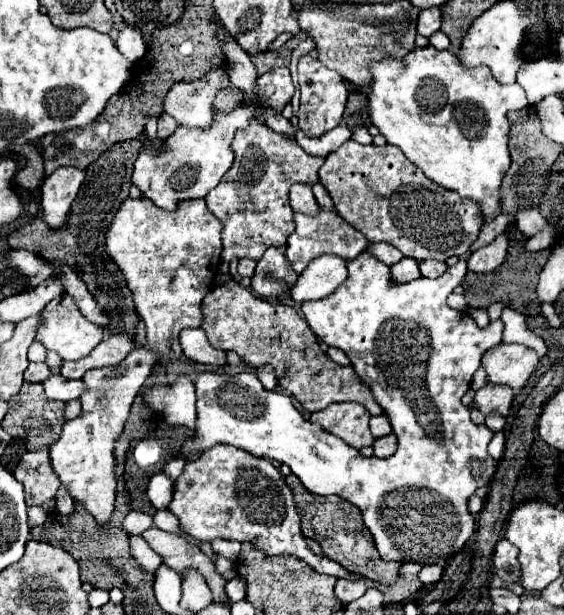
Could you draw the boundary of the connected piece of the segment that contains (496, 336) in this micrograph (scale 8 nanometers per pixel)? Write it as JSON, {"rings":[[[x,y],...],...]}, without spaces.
{"rings":[[[363,251],[355,259],[347,261],[345,283],[341,283],[331,295],[317,301],[305,301],[301,307],[317,339],[347,353],[357,377],[369,385],[375,401],[393,423],[397,451],[391,457],[363,457],[343,439],[329,435],[329,431],[317,427],[317,423],[309,423],[309,419],[305,419],[293,405],[289,395],[267,391],[257,375],[249,371],[233,377],[225,373],[197,375],[197,429],[195,437],[183,445],[183,453],[193,455],[217,443],[227,443],[255,457],[275,459],[287,465],[309,491],[317,495],[339,495],[361,509],[363,523],[371,531],[381,559],[403,563],[413,561],[419,565],[447,565],[447,561],[463,549],[475,531],[475,519],[467,505],[453,505],[457,503],[457,499],[453,499],[453,491],[473,495],[479,487],[489,483],[497,467],[487,453],[493,431],[471,421],[471,409],[461,403],[461,397],[467,393],[475,371],[481,365],[483,353],[501,343],[503,323],[497,319],[481,329],[465,311],[453,311],[447,305],[447,295],[453,293],[465,273],[467,261],[459,259],[459,263],[449,267],[441,277],[419,277],[411,283],[395,283],[391,281],[389,267]]]}

